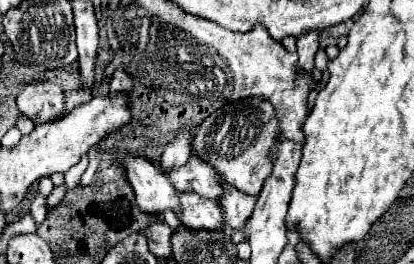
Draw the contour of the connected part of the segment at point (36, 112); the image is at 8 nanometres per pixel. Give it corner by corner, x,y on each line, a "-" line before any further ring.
53,80
29,82
21,86
17,108
35,124
53,122
65,116
65,92

